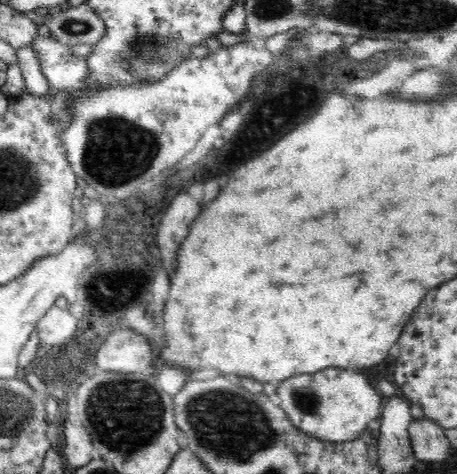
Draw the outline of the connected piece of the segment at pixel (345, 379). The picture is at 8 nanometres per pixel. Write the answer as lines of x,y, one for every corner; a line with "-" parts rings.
336,367
325,368
314,374
296,375
277,384
280,408
286,418
309,438
333,443
356,440
357,436
368,433
368,424
381,415
385,398
368,382
368,378
355,371

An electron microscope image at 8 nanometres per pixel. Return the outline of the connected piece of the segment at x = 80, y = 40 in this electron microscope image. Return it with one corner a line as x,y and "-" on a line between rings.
70,6
58,12
56,16
45,18
42,30
65,45
92,44
106,32
90,7

